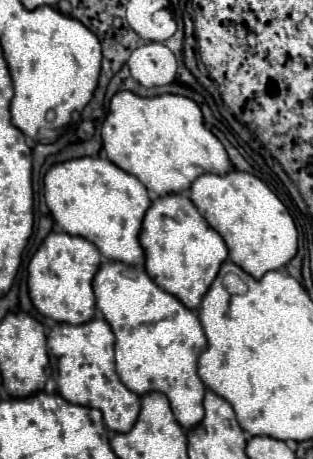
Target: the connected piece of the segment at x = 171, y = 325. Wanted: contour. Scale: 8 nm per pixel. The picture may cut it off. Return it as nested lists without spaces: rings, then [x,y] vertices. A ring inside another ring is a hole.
[[[108,260],[100,264],[92,288],[96,294],[96,308],[114,332],[115,366],[124,386],[138,396],[146,392],[166,394],[184,430],[198,424],[204,416],[202,398],[206,392],[196,372],[198,354],[206,346],[198,314],[188,310],[176,296],[158,288],[140,264],[128,266]]]

